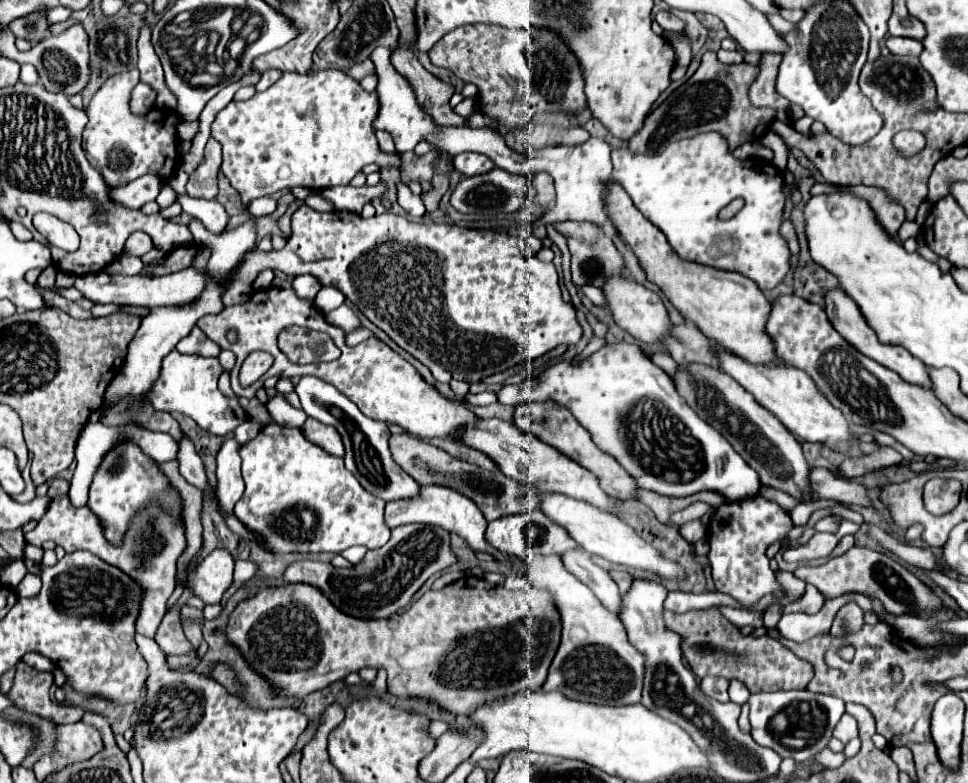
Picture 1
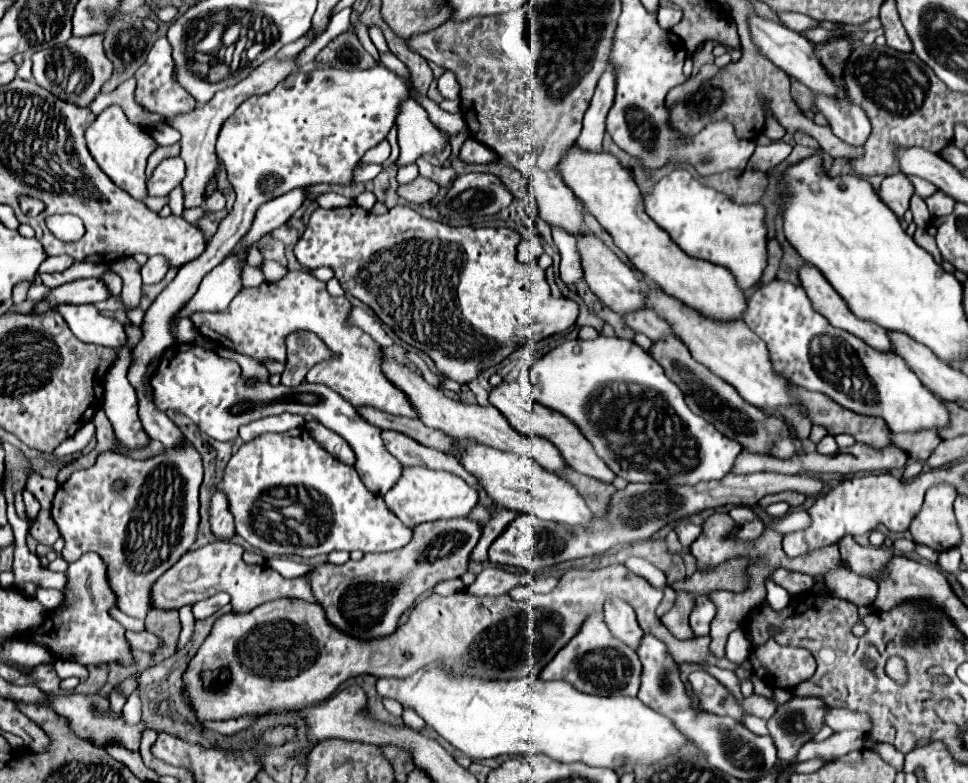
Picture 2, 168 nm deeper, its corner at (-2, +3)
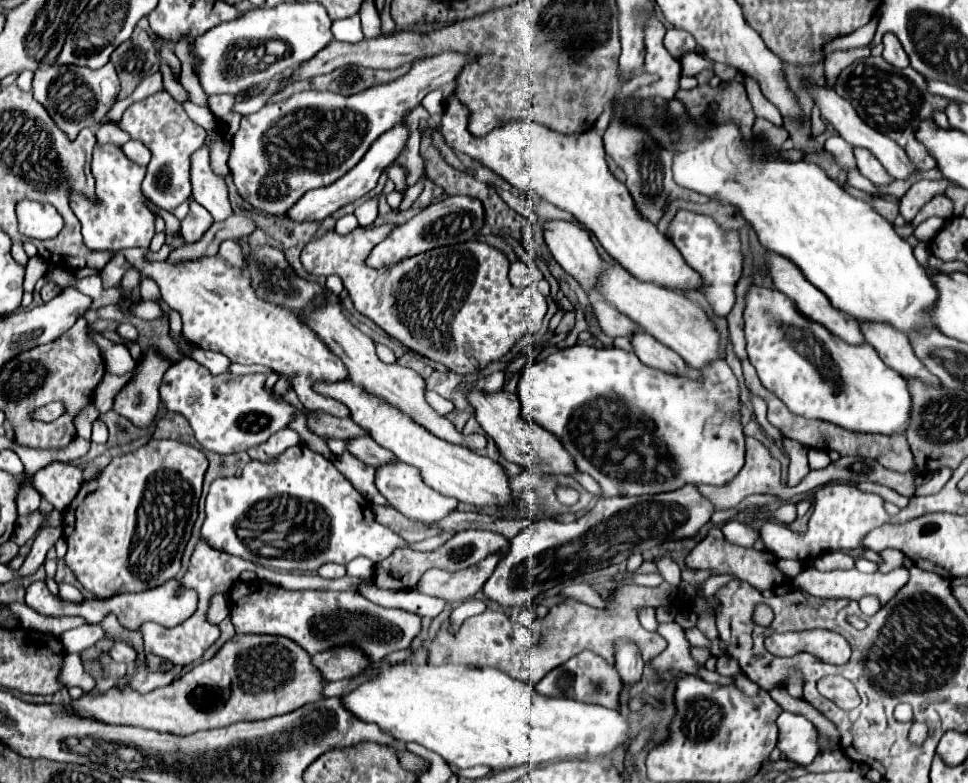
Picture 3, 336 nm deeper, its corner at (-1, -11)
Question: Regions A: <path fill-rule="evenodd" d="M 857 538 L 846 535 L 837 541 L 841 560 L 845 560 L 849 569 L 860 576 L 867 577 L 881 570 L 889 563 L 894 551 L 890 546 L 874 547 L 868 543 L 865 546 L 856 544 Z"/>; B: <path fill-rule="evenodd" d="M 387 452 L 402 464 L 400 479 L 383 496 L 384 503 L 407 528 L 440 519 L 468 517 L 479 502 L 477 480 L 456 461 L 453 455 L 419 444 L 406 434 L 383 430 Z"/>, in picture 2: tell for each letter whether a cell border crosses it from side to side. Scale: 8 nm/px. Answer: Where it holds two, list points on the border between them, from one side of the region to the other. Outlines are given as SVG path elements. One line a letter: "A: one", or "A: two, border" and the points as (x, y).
A: one
B: two, border (403, 467), (421, 465), (432, 469), (451, 471), (477, 489)

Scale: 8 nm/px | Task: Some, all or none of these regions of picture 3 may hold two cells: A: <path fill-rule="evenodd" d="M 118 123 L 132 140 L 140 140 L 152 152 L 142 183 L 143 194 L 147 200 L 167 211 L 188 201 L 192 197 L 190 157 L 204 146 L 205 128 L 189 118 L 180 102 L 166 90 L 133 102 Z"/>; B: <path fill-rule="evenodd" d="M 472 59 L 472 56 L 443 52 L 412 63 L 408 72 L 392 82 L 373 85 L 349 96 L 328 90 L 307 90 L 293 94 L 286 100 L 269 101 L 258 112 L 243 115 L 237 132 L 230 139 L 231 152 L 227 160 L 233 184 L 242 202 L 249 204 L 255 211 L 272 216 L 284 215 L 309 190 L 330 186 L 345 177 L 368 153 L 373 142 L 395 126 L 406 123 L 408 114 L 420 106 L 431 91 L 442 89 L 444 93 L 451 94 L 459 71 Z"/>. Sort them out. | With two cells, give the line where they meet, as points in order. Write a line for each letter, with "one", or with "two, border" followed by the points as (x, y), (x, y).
A: one
B: one

